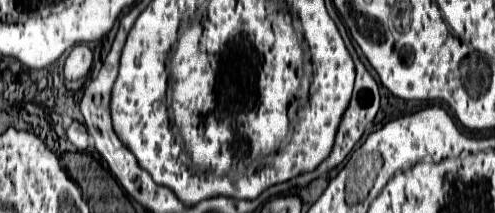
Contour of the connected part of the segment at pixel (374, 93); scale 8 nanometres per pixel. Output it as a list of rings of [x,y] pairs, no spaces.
[[[359,61],[353,97],[351,97],[349,107],[345,109],[343,119],[339,123],[333,149],[331,149],[329,157],[315,169],[315,177],[331,171],[335,165],[339,165],[351,153],[351,149],[361,139],[361,135],[367,129],[367,125],[371,125],[371,121],[375,119],[377,109],[379,109],[377,83]]]

